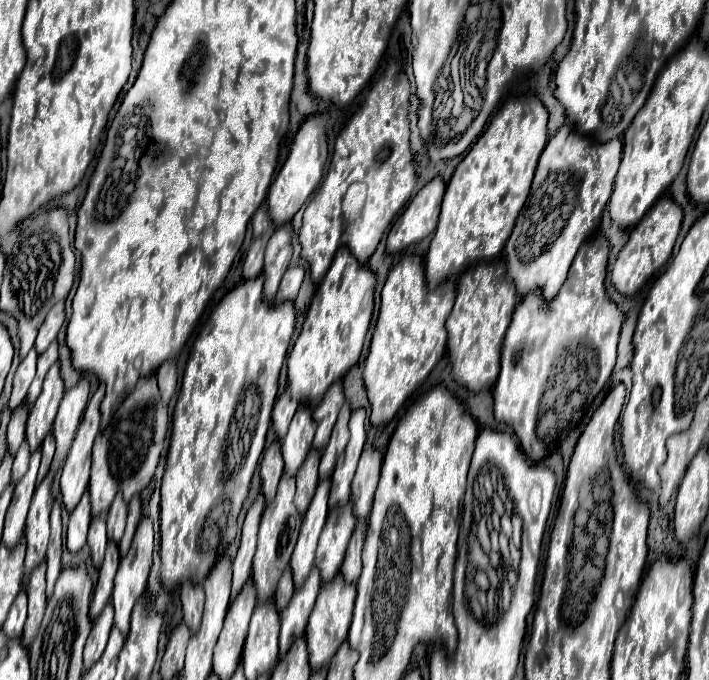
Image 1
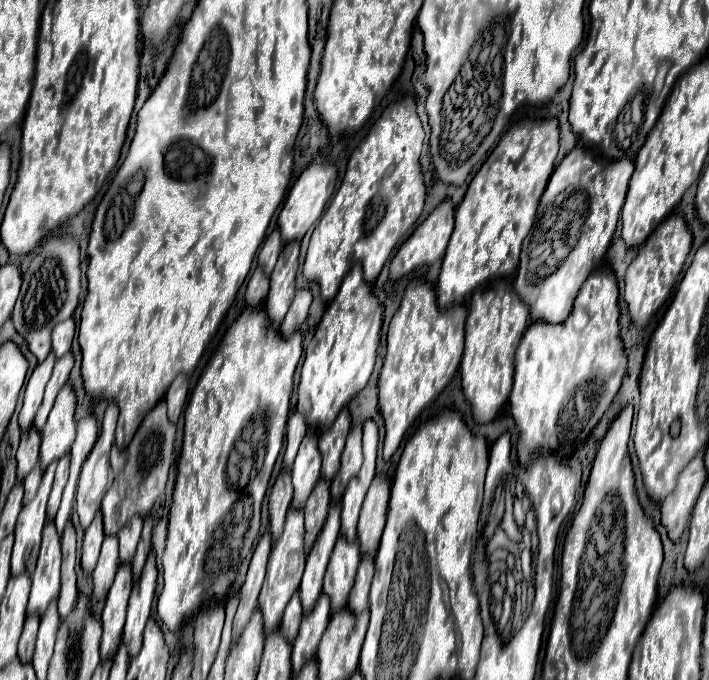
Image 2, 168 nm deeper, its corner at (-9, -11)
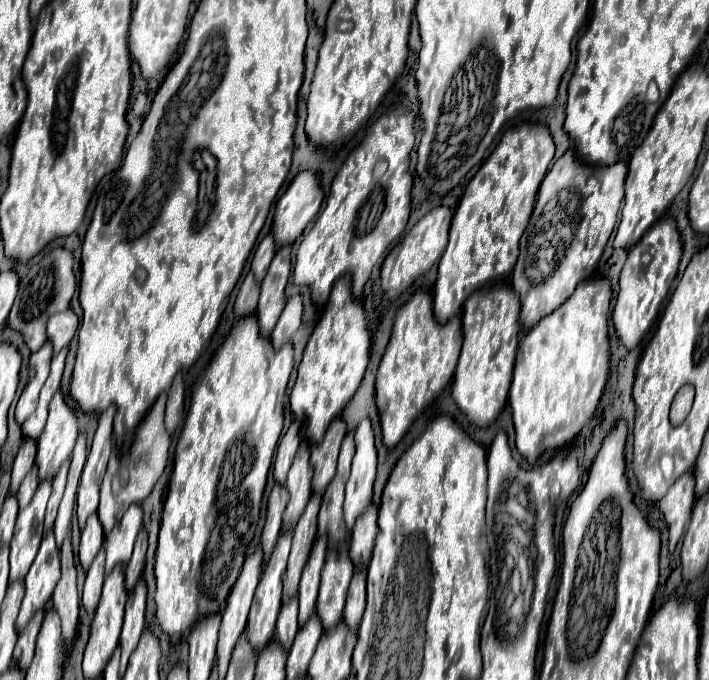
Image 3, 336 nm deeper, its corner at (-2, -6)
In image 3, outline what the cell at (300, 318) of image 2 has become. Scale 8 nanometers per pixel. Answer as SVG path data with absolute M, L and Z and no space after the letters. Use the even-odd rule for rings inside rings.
M292 295L286 301L286 307L284 307L284 311L282 311L272 335L270 335L272 347L280 349L286 341L290 341L292 335L298 331L300 321L302 321L302 297L300 295Z

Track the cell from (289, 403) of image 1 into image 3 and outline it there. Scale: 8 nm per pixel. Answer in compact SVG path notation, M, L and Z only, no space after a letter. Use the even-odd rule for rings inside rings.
M294 419L278 443L278 451L276 451L276 459L274 459L274 479L278 483L286 481L286 473L290 469L290 463L296 455L298 445L300 445L300 423L298 423L298 419Z

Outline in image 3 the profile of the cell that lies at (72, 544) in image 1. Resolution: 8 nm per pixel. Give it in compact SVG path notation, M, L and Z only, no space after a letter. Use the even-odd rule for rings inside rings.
M90 515L90 519L86 521L86 527L82 531L82 539L80 539L80 549L78 549L78 559L84 571L88 571L92 559L96 557L98 549L102 547L102 525L98 521L98 515Z

